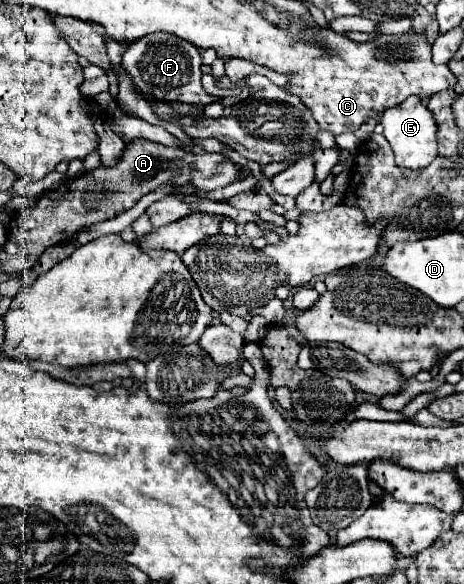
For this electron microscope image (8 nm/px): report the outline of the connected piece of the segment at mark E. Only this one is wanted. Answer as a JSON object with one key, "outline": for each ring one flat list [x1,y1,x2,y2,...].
{"outline":[[409,96,401,106,385,110,381,116,381,124,385,128,383,136,387,138,387,142,393,148,397,166,417,170,417,168,425,168,437,156,437,142,435,142,437,124,433,120,433,114,427,110,427,106,423,102,419,102,419,98]]}

